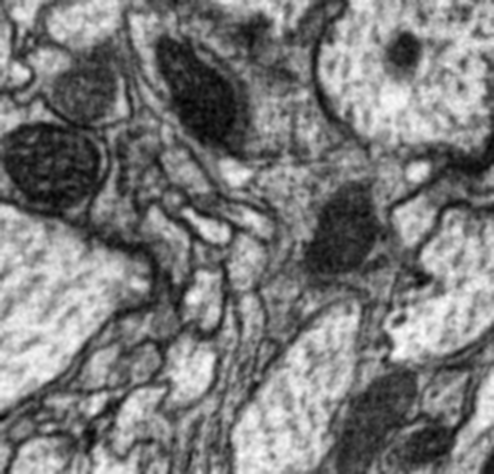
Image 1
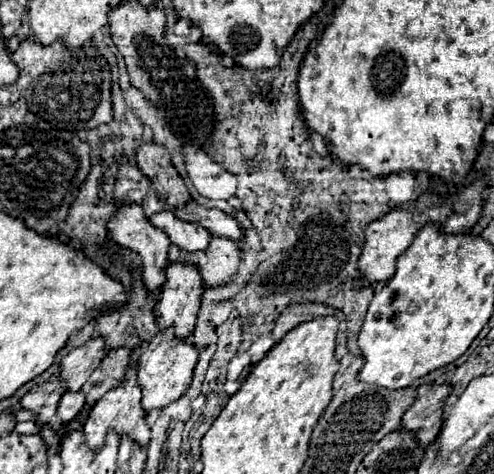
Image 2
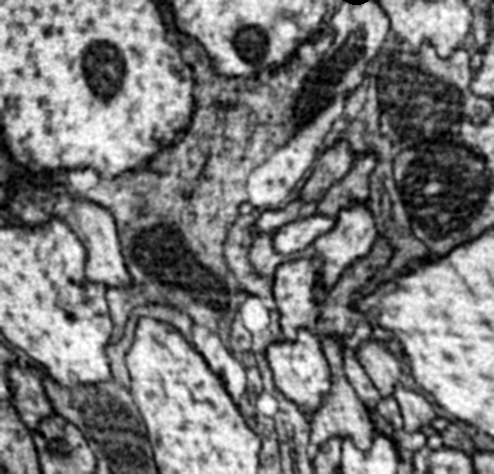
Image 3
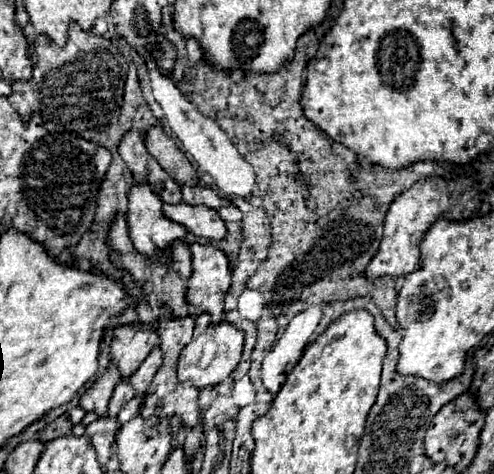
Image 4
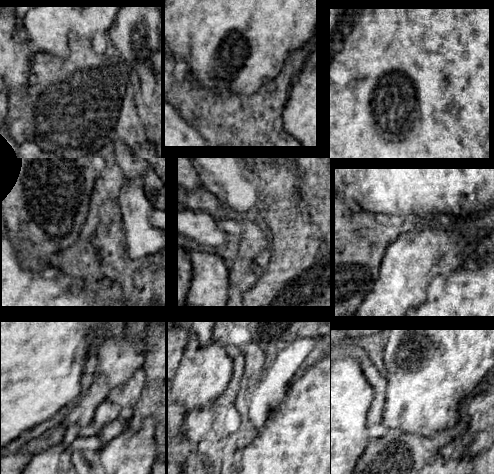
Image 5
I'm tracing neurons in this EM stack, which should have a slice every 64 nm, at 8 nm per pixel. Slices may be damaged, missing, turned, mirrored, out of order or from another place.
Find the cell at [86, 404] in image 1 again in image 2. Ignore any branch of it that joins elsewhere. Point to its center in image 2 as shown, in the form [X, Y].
[70, 404]

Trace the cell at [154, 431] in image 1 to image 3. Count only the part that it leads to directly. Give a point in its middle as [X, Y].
[341, 414]

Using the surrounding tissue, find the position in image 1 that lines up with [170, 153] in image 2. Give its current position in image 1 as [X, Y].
[189, 146]

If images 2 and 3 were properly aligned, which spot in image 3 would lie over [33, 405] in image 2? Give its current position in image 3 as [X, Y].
[433, 420]

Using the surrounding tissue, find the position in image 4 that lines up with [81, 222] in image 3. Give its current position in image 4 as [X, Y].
[423, 207]

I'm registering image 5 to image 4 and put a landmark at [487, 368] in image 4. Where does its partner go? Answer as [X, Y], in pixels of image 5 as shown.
[471, 417]

